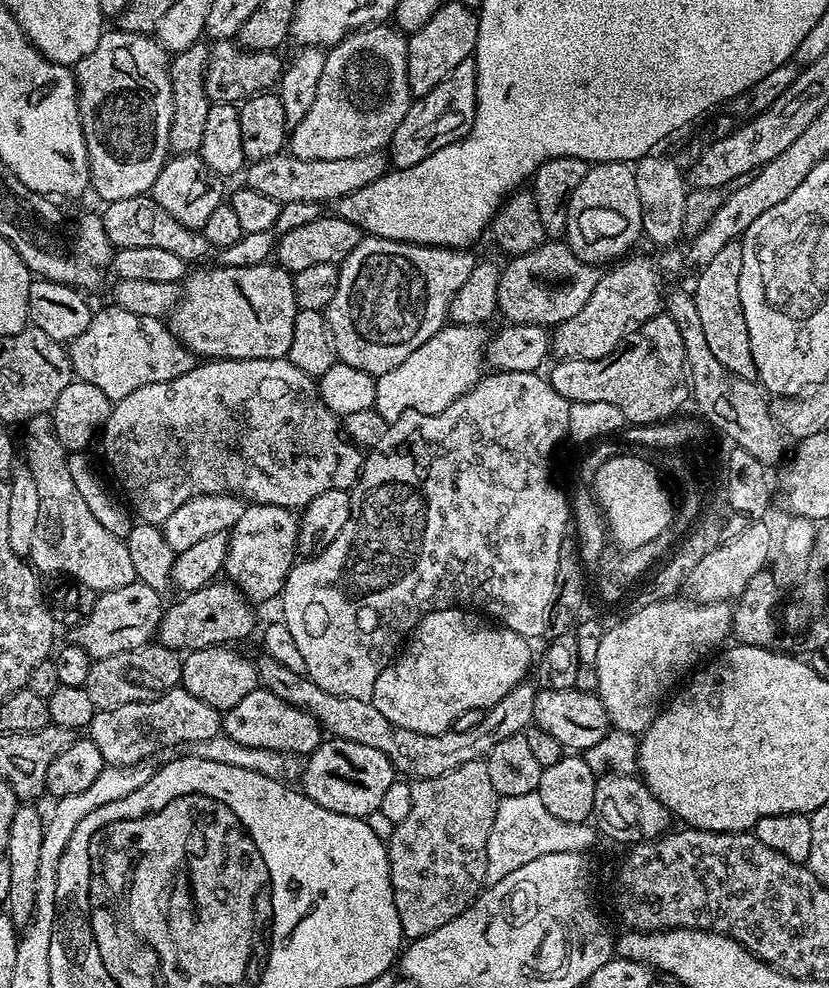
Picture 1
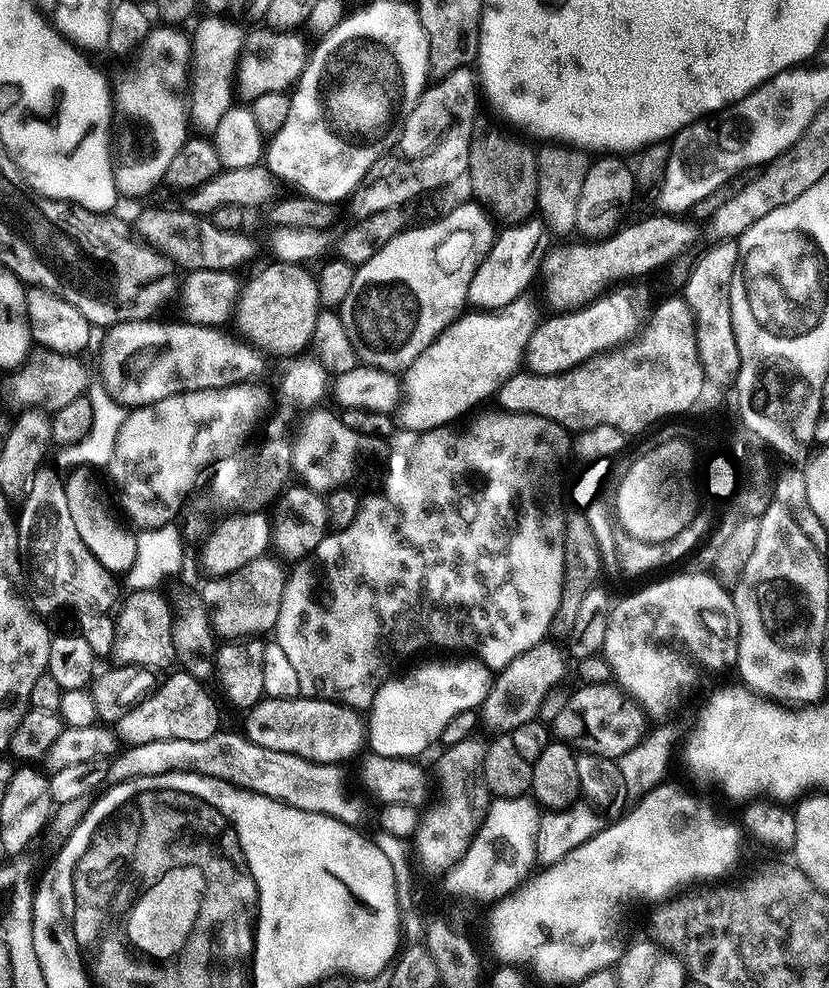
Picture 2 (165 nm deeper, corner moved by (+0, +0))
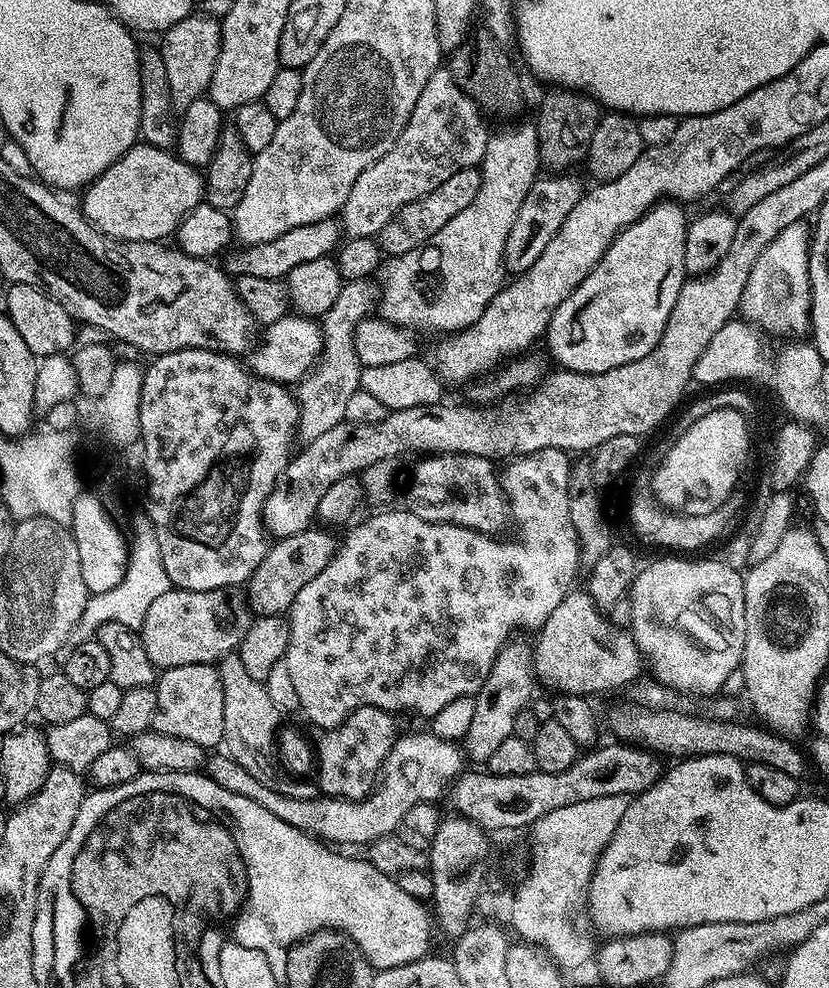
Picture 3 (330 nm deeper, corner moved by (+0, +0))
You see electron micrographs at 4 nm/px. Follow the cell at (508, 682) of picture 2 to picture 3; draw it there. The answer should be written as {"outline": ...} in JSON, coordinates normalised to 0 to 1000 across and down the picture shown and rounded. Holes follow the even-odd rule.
{"outline":[[[686,598],[678,605],[673,613],[659,626],[656,633],[649,637],[648,648],[644,648],[644,663],[642,674],[644,684],[661,696],[667,696],[667,701],[682,704],[703,704],[706,706],[718,705],[718,700],[738,700],[742,696],[753,696],[762,692],[772,684],[772,679],[778,679],[779,668],[772,663],[766,646],[762,645],[758,636],[747,636],[738,632],[735,624],[719,610],[709,604],[708,598]]]}

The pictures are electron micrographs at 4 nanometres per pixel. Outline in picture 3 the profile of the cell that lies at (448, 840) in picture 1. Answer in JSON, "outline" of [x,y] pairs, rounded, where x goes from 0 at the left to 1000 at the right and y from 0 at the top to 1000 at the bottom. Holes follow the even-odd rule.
{"outline":[[[614,647],[604,656],[598,668],[593,671],[593,677],[581,694],[574,699],[572,711],[572,727],[567,739],[557,750],[557,760],[571,774],[587,774],[591,763],[601,759],[601,754],[610,751],[610,747],[619,745],[620,727],[625,727],[628,719],[638,716],[642,709],[642,692],[644,693],[644,677],[642,666],[644,656],[641,651],[632,648]]]}

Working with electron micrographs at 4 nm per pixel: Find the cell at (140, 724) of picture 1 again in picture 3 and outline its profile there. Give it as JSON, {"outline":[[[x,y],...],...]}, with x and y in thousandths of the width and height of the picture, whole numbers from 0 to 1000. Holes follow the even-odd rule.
{"outline":[[[230,672],[229,674],[210,674],[199,676],[192,681],[186,693],[191,706],[191,719],[186,723],[183,737],[195,743],[205,743],[205,747],[224,747],[228,751],[239,751],[248,759],[256,759],[270,748],[268,735],[268,690],[265,681],[253,672]]]}

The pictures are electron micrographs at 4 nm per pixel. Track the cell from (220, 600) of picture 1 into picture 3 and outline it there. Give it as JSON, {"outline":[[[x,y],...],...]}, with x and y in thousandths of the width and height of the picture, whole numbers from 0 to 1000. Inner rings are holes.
{"outline":[[[378,532],[364,540],[334,546],[324,554],[311,577],[306,577],[297,592],[297,610],[309,623],[335,623],[346,620],[355,605],[359,605],[359,597],[364,597],[364,593],[369,593],[374,585],[384,585],[384,581],[388,581],[408,554],[407,548],[400,548],[396,538],[399,537]]]}

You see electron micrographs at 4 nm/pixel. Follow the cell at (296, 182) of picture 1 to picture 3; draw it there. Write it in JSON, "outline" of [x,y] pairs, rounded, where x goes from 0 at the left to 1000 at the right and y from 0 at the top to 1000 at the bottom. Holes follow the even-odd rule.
{"outline":[[[165,144],[100,191],[99,214],[134,243],[197,244],[247,201],[246,179],[201,150]]]}

